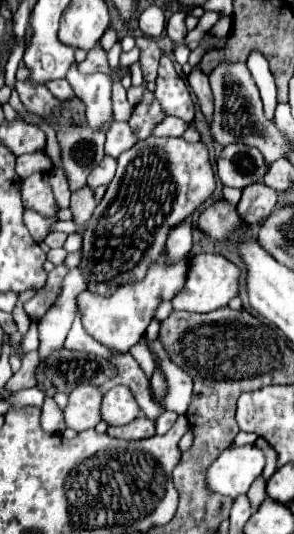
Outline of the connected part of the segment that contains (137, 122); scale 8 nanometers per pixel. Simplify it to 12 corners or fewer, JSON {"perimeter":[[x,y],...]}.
{"perimeter":[[144,91],[134,107],[130,127],[150,135],[154,125],[164,119],[158,101]]}

